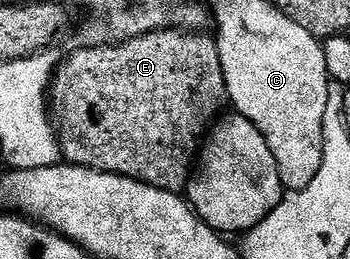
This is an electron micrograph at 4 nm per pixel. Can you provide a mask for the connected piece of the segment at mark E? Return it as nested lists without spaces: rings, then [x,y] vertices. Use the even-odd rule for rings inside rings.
[[[154,28],[148,34],[141,34],[135,38],[127,38],[117,44],[103,44],[100,46],[83,45],[83,50],[75,52],[71,58],[63,57],[60,65],[55,69],[48,91],[48,109],[52,121],[58,132],[58,142],[62,146],[62,158],[69,165],[83,166],[89,170],[99,170],[109,174],[119,174],[137,182],[148,184],[152,188],[167,190],[173,194],[185,191],[196,162],[196,155],[200,150],[200,143],[204,135],[211,129],[212,123],[223,113],[222,105],[227,105],[226,81],[220,64],[218,43],[206,32],[183,32],[181,29]]]

